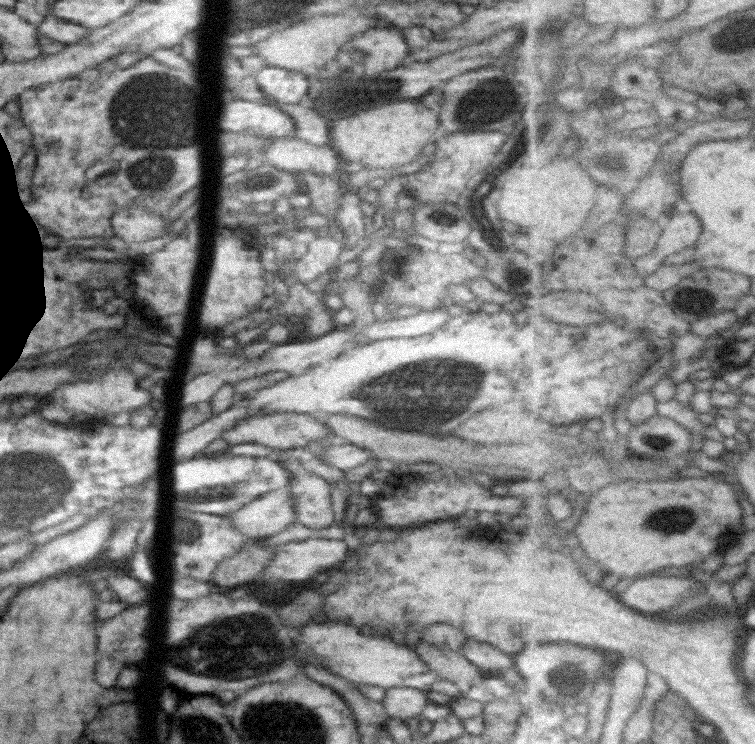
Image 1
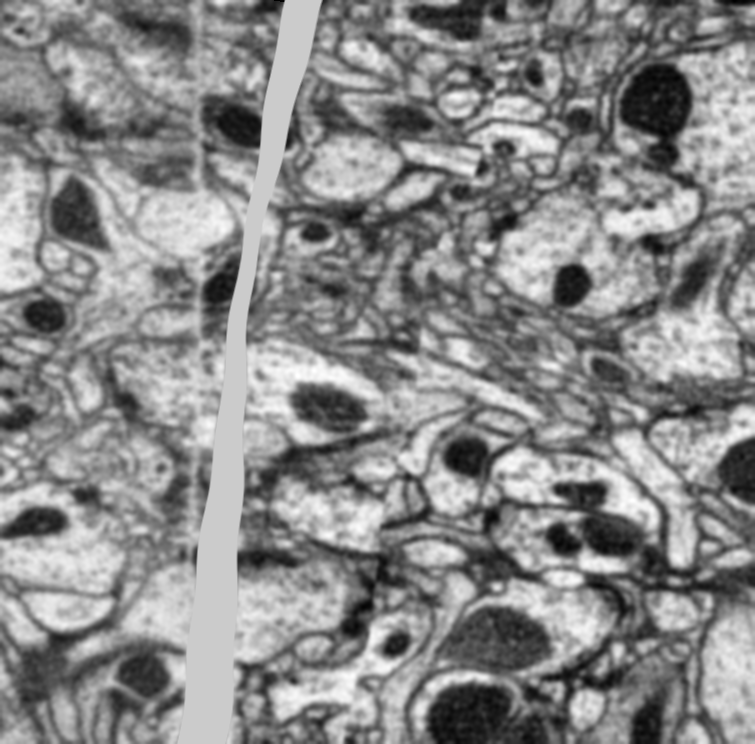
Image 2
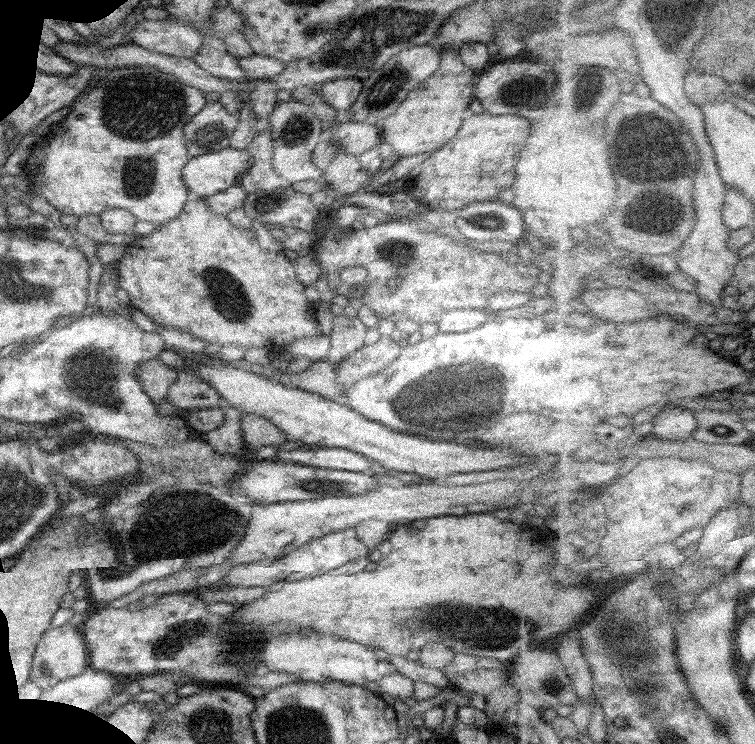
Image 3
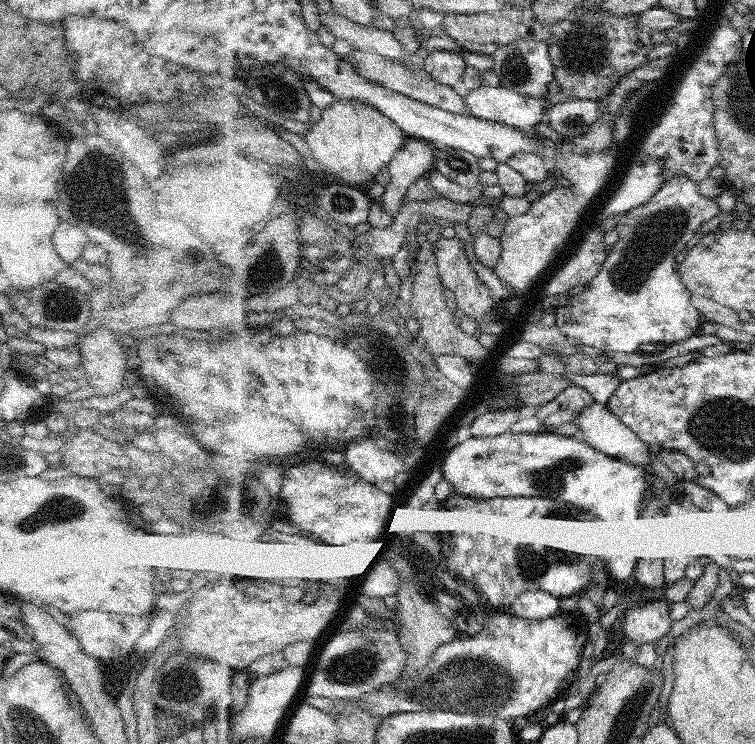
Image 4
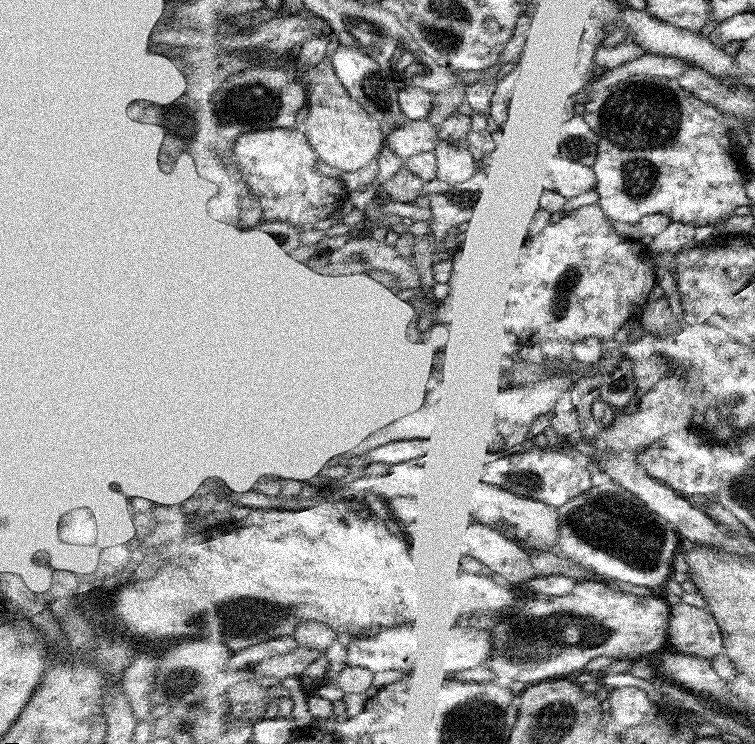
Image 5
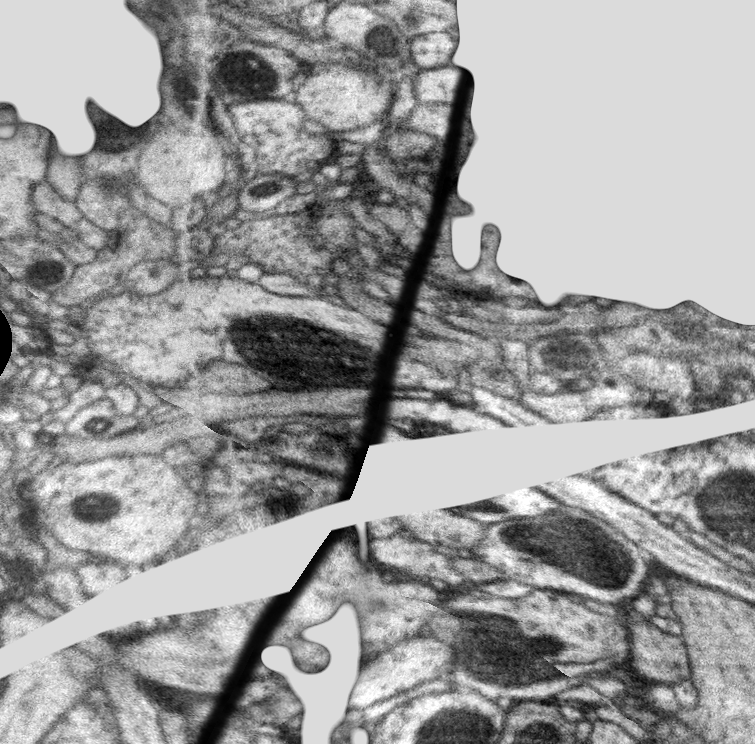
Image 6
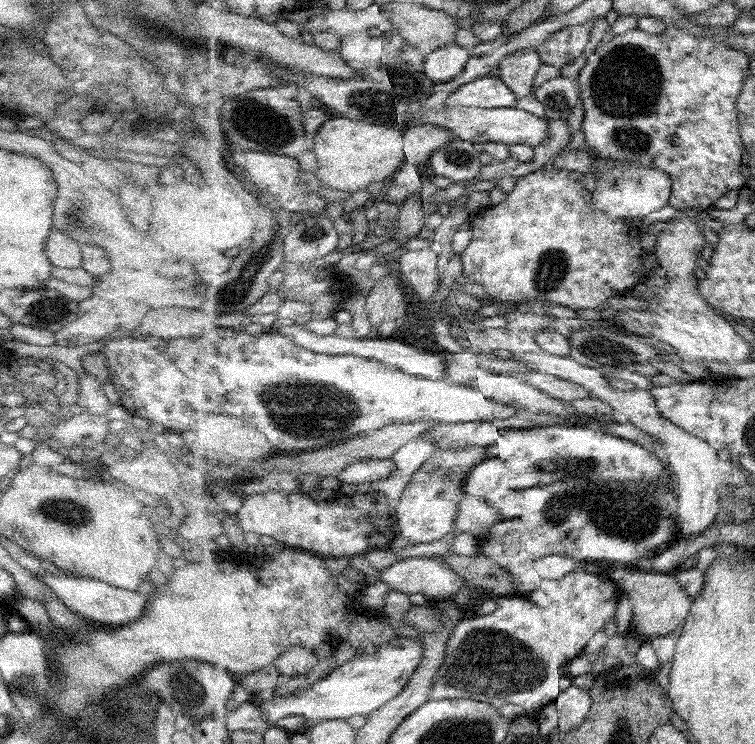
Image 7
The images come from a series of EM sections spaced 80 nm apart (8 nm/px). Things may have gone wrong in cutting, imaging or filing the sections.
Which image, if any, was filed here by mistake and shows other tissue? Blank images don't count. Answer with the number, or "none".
none

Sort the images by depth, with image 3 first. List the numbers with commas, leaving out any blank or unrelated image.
3, 5, 6, 1, 7, 2, 4

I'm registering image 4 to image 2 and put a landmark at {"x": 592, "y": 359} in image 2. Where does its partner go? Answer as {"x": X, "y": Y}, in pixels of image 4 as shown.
{"x": 543, "y": 338}

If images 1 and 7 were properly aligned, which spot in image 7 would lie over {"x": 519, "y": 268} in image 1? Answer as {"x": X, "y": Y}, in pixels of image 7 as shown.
{"x": 228, "y": 287}

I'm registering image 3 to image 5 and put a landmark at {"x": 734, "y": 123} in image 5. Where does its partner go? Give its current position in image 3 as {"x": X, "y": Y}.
{"x": 41, "y": 113}

